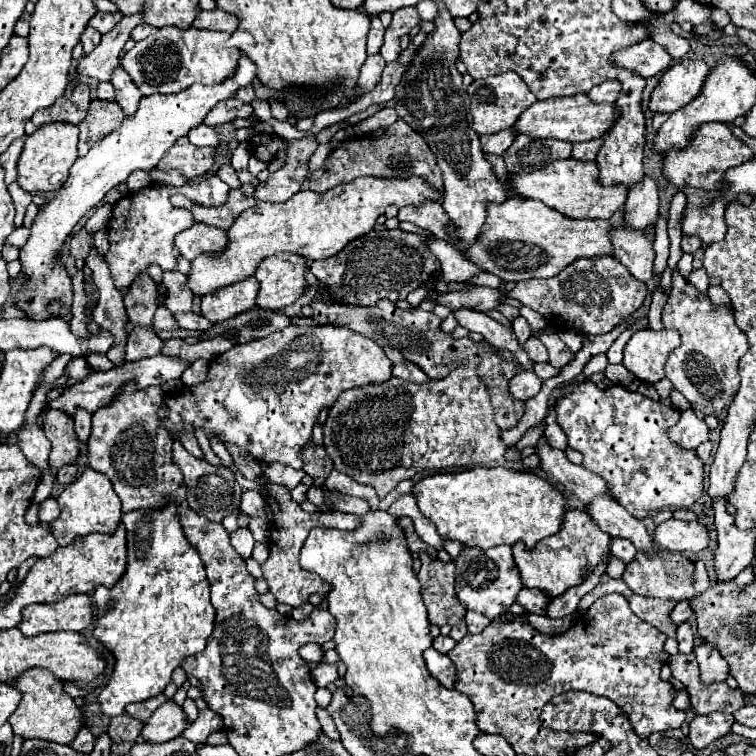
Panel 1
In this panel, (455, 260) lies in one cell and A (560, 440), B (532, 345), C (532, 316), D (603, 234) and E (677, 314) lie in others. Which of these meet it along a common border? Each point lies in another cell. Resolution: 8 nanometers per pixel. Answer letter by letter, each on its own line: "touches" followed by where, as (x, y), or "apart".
A: apart
B: apart
C: apart
D: touches (472, 261)
E: apart

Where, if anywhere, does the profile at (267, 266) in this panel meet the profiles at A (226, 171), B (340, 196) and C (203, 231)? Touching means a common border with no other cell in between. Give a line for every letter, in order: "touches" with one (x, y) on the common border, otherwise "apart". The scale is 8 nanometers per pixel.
A: apart
B: touches (279, 252)
C: apart

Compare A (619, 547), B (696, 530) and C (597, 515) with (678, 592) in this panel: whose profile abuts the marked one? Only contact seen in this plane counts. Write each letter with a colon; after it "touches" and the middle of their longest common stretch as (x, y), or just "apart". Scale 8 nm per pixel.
A: touches (632, 559)
B: touches (675, 552)
C: touches (648, 551)

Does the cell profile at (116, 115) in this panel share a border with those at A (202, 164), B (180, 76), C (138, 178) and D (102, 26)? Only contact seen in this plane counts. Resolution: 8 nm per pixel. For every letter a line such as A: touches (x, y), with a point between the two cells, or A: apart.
A: apart
B: apart
C: apart
D: apart

